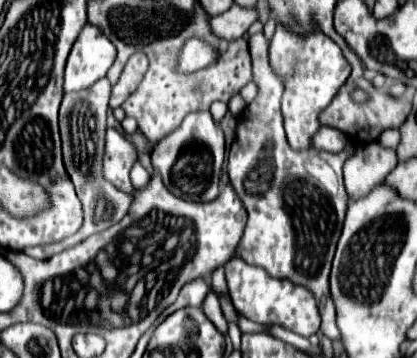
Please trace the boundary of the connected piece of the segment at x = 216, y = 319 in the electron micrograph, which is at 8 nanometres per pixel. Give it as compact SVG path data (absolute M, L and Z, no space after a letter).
M209 292L203 300L203 312L209 316L209 320L223 332L227 334L227 320L223 318L221 314L221 308L219 308L219 298L215 292Z

